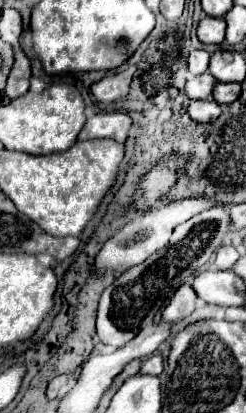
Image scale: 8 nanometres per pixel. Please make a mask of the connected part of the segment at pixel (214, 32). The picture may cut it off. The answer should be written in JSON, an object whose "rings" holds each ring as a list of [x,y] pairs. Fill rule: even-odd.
{"rings":[[[203,18],[197,28],[197,36],[203,44],[223,44],[225,42],[225,20],[223,18]]]}

